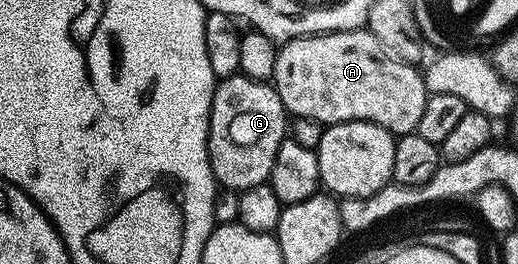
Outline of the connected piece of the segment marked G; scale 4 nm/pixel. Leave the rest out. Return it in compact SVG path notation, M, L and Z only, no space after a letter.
M243 74L217 81L210 104L208 154L214 179L225 188L251 188L269 181L276 162L276 150L287 139L288 113L269 83Z

